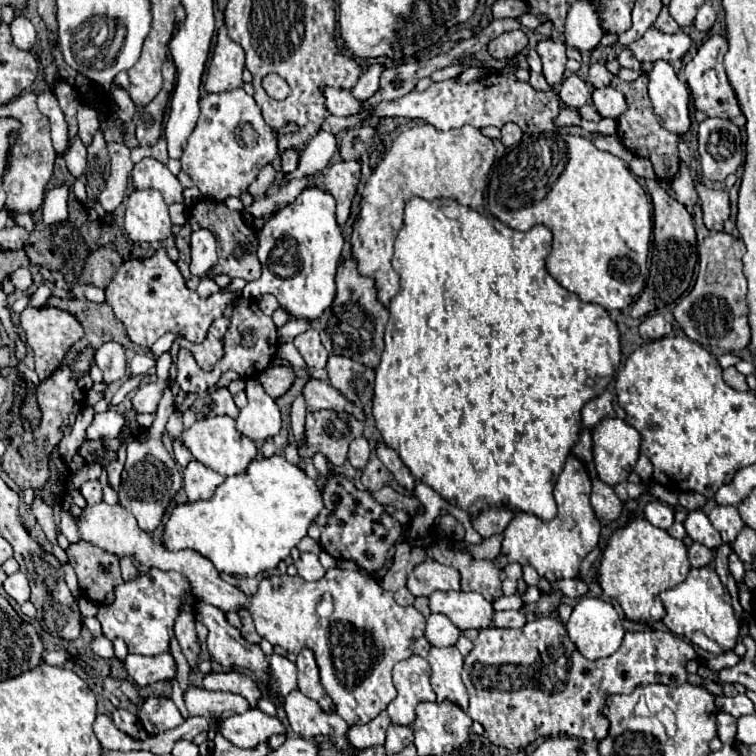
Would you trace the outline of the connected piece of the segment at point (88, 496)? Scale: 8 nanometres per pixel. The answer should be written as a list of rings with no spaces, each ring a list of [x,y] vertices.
[[[99,479],[83,483],[83,485],[81,485],[81,493],[83,493],[87,505],[95,505],[95,503],[103,501],[103,485],[99,483]]]

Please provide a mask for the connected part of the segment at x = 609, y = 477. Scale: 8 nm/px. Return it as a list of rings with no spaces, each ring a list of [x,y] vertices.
[[[607,417],[593,427],[591,439],[599,479],[611,487],[625,481],[639,459],[639,431],[619,417]]]

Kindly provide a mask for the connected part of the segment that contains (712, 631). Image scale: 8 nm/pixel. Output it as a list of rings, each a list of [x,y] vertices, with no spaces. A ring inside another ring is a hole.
[[[691,569],[683,583],[663,591],[659,597],[667,611],[663,617],[663,625],[671,633],[685,637],[693,645],[716,655],[731,651],[735,647],[739,639],[739,621],[731,605],[731,595],[721,583],[715,569]]]

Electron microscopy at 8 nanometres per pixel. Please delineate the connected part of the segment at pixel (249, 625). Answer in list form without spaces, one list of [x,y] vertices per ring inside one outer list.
[[[239,611],[239,615],[241,615],[241,621],[243,621],[243,627],[241,627],[243,637],[245,637],[247,641],[251,641],[251,643],[259,643],[259,641],[261,641],[261,637],[259,637],[259,635],[257,635],[257,631],[255,631],[255,625],[253,625],[251,615],[249,615],[247,611]]]

